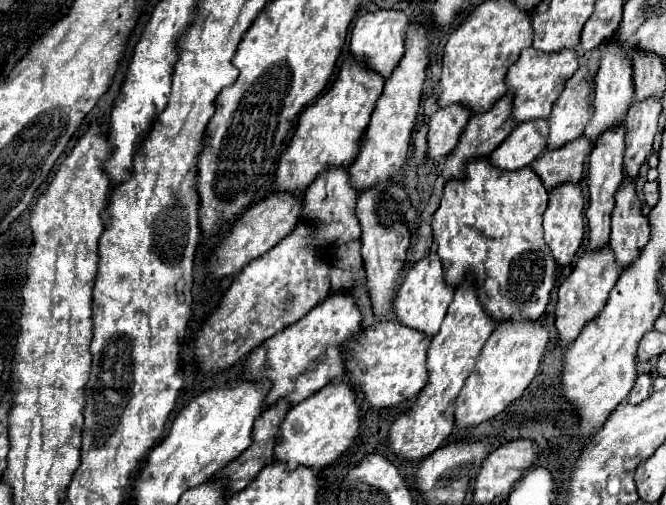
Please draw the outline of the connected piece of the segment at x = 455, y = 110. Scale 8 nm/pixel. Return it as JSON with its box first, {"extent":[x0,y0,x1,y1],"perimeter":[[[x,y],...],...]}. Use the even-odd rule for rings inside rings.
{"extent":[428,104,472,164],"perimeter":[[[450,104],[446,108],[440,108],[436,110],[432,116],[430,116],[430,124],[428,124],[428,154],[434,158],[434,162],[438,164],[442,156],[448,156],[468,118],[470,118],[472,110],[466,108],[464,104]]]}

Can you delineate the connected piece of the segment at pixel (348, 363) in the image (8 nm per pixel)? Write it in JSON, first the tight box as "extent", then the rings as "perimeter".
{"extent":[344,320,432,408],"perimeter":[[[398,320],[376,322],[362,330],[360,336],[352,338],[350,344],[346,344],[344,366],[352,384],[360,386],[360,392],[370,400],[374,408],[390,408],[408,398],[416,398],[418,392],[428,384],[426,354],[430,340],[432,338],[424,332],[406,328]]]}

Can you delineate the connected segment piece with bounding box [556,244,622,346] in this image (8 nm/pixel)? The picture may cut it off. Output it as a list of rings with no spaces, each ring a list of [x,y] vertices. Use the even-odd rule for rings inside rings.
[[[606,244],[600,250],[586,250],[578,258],[572,274],[564,280],[564,284],[558,290],[558,304],[556,304],[556,328],[560,334],[560,344],[566,346],[576,340],[580,330],[586,322],[590,322],[606,304],[610,290],[614,288],[622,268],[616,262],[614,250]]]

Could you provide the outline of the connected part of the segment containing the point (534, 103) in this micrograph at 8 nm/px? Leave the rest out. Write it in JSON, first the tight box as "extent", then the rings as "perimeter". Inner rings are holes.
{"extent":[508,48,578,122],"perimeter":[[[526,48],[520,52],[516,64],[508,68],[508,90],[514,94],[514,110],[512,118],[516,122],[526,122],[534,118],[548,118],[554,106],[554,100],[562,92],[562,84],[578,70],[578,54],[576,50],[562,48],[560,52],[544,54],[536,48]]]}

